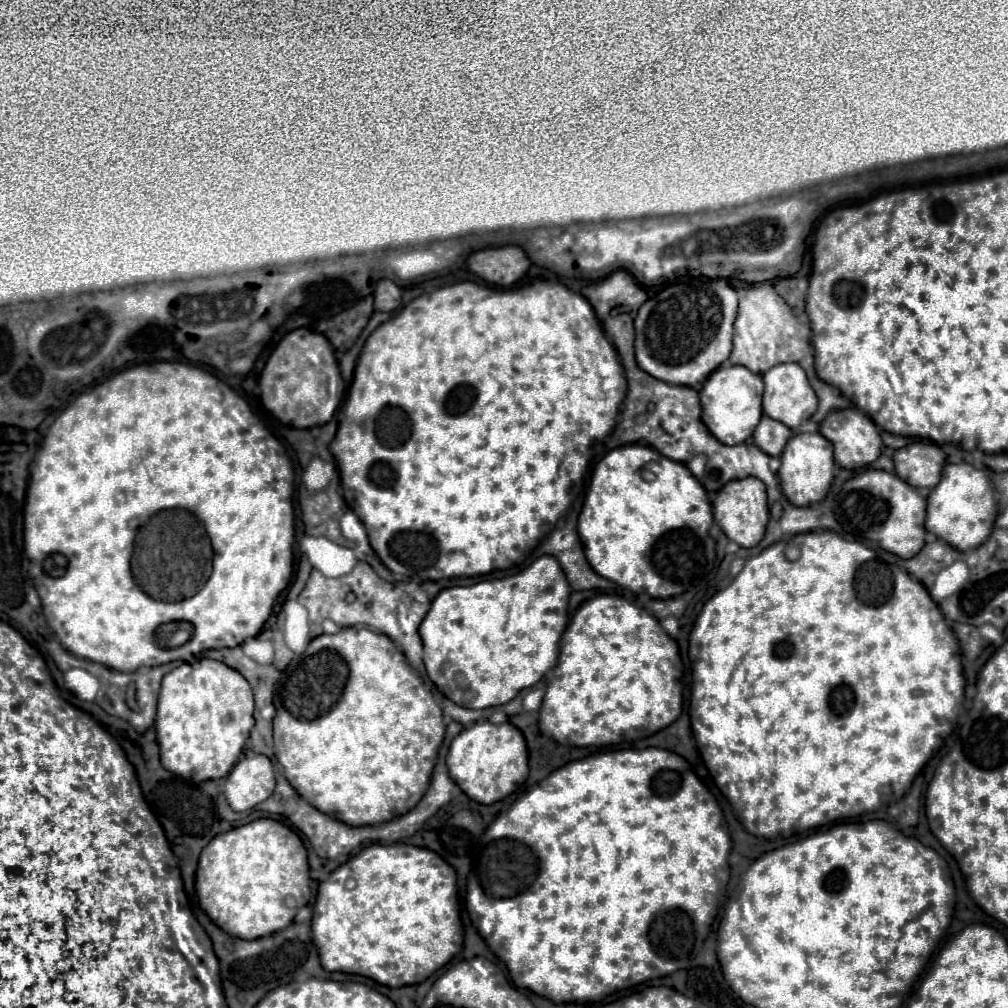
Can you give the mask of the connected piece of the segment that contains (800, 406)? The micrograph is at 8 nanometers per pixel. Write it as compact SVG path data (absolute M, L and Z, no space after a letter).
M781 363L771 367L767 373L763 373L763 381L765 381L763 413L767 417L781 421L789 429L797 429L803 421L811 419L811 415L817 409L817 397L807 381L805 371L797 363Z

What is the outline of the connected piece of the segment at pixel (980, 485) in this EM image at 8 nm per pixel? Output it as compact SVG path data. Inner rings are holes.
M947 463L939 485L927 497L925 529L947 541L957 551L967 551L987 541L997 513L999 505L995 499L995 489L989 475L983 469L977 469L969 463L959 463L959 465Z

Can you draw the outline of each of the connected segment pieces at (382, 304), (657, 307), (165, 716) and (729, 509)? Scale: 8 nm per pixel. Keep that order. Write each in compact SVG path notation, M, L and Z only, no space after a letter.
M381 279L375 287L375 311L393 311L401 305L401 289L391 279Z
M699 277L685 283L673 283L647 299L635 317L635 359L651 377L671 385L695 387L703 383L731 355L733 323L739 313L739 297L725 279Z
M201 659L195 669L183 663L163 677L155 731L167 771L193 783L225 777L239 759L253 725L251 685L225 663Z
M745 477L723 485L723 489L719 489L713 499L713 517L731 541L739 543L741 547L755 547L763 539L769 521L767 493L763 481L759 481L757 477Z

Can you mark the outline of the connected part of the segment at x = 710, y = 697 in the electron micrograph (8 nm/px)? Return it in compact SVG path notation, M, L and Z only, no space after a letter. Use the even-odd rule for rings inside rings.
M815 531L815 533L803 533L803 535L797 535L799 541L793 541L793 543L799 543L799 559L791 561L787 557L787 543L785 541L779 541L779 543L773 543L771 547L767 547L765 551L761 551L757 557L751 557L745 561L741 573L731 581L729 587L725 587L721 593L713 595L705 605L703 605L703 611L699 613L693 629L691 629L691 635L689 635L689 653L697 653L697 661L695 661L695 691L691 695L691 707L689 707L689 717L691 717L691 729L693 729L693 737L697 741L697 749L711 773L711 777L715 779L719 791L729 799L733 811L737 813L741 825L751 833L751 835L757 835L757 837L767 837L767 839L775 839L779 833L783 831L794 830L800 832L817 829L820 827L827 827L833 823L839 821L839 819L849 819L849 817L857 817L859 813L867 813L867 811L877 811L881 805L885 803L895 803L903 797L903 793L909 788L909 785L913 783L917 775L924 769L927 761L931 759L931 755L942 746L944 739L946 739L953 731L954 725L951 721L956 721L956 717L961 710L963 710L964 702L964 689L965 679L963 679L963 671L961 671L961 653L959 653L959 643L953 635L953 631L945 625L945 619L941 615L941 609L939 605L931 599L931 595L927 593L927 589L923 587L923 583L915 581L909 573L905 571L899 571L899 569L891 569L889 563L885 563L883 559L877 557L877 553L869 547L865 547L865 544L854 540L846 539L833 531Z

